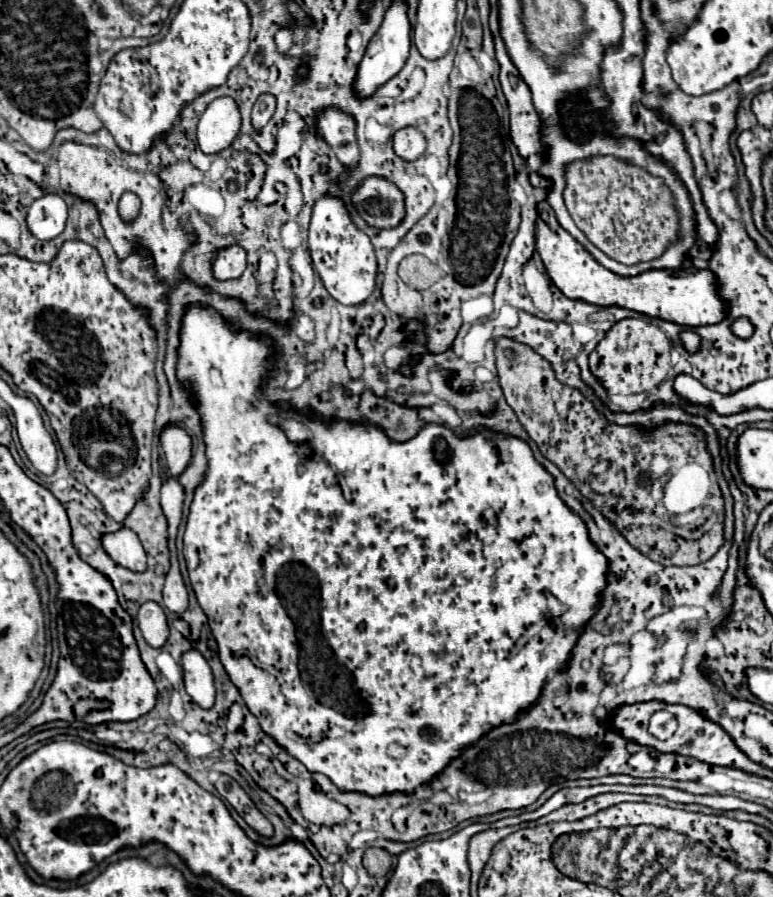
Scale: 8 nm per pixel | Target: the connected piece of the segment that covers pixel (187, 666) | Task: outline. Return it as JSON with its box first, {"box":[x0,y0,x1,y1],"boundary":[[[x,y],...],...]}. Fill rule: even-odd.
{"box":[181,649,215,709],"boundary":[[[195,649],[183,653],[181,667],[183,667],[185,691],[189,693],[189,697],[203,709],[213,707],[215,703],[213,673],[211,673],[209,663],[203,659],[203,655]]]}

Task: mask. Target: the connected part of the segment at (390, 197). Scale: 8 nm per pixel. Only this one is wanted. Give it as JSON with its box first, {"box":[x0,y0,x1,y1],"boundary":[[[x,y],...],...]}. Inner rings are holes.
{"box":[351,177,405,229],"boundary":[[[367,177],[353,189],[351,203],[373,229],[393,229],[405,219],[405,195],[385,177]]]}

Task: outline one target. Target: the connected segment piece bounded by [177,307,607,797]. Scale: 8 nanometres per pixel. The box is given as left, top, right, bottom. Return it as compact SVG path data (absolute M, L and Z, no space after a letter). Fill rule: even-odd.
M187 307L181 337L189 361L179 361L177 375L189 383L189 391L197 401L209 459L205 481L197 487L191 503L183 555L193 591L209 617L211 633L219 645L219 659L229 679L239 689L247 709L259 719L261 729L309 771L327 775L341 791L359 791L375 797L393 791L413 791L429 783L451 759L473 745L483 731L511 723L523 707L531 707L531 703L539 699L547 671L563 671L563 667L567 667L567 659L571 657L569 649L579 637L577 629L591 617L591 611L595 611L599 593L607 583L607 557L589 541L585 523L559 499L553 477L535 461L525 441L491 431L457 439L453 431L443 425L427 425L415 439L391 443L391 439L383 435L381 429L375 431L375 427L351 427L351 423L323 423L317 419L317 441L323 443L323 457L321 461L313 461L315 441L313 445L289 443L283 431L269 423L269 403L259 393L259 383L267 373L267 355L273 353L271 339L257 339L247 331L233 331L223 319L199 307ZM485 509L491 509L491 519L485 519ZM549 593L567 605L565 617L561 619L565 627L569 627L565 633L561 627L555 627L549 617L551 613L545 601ZM541 619L547 621L545 627L521 647L519 639ZM391 743L405 745L407 753L399 759L391 759L387 755Z

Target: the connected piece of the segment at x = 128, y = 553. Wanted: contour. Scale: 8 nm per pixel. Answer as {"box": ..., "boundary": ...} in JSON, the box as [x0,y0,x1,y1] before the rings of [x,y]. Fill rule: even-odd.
{"box":[101,529,147,573],"boundary":[[[119,529],[115,533],[101,535],[101,545],[115,563],[139,573],[147,569],[147,555],[139,543],[139,537],[131,529]]]}

